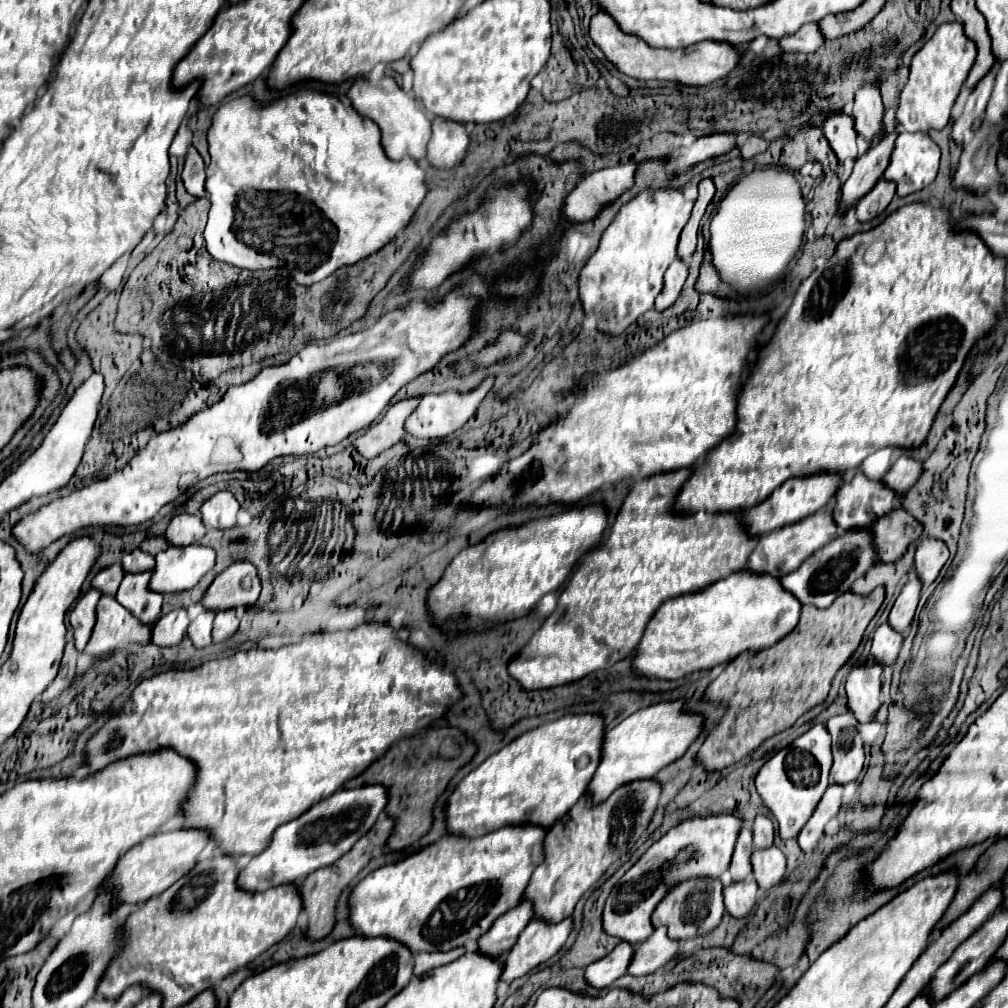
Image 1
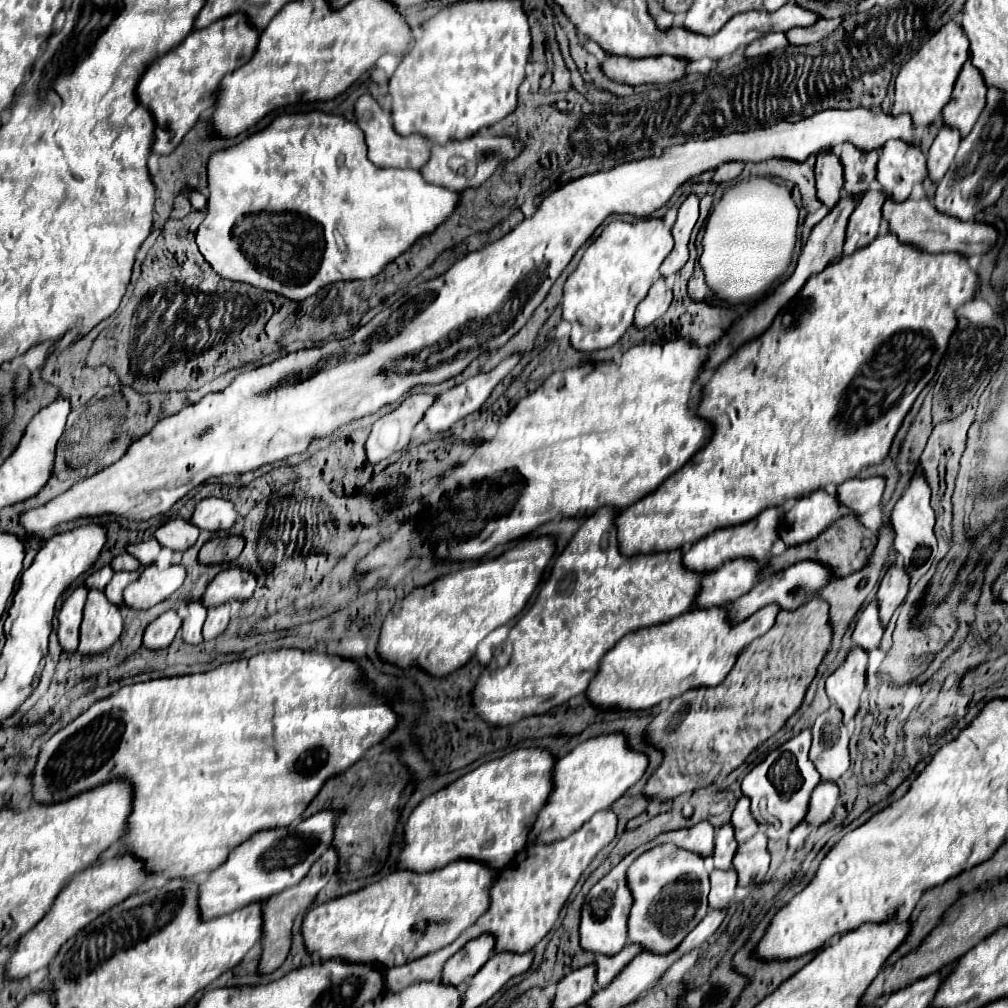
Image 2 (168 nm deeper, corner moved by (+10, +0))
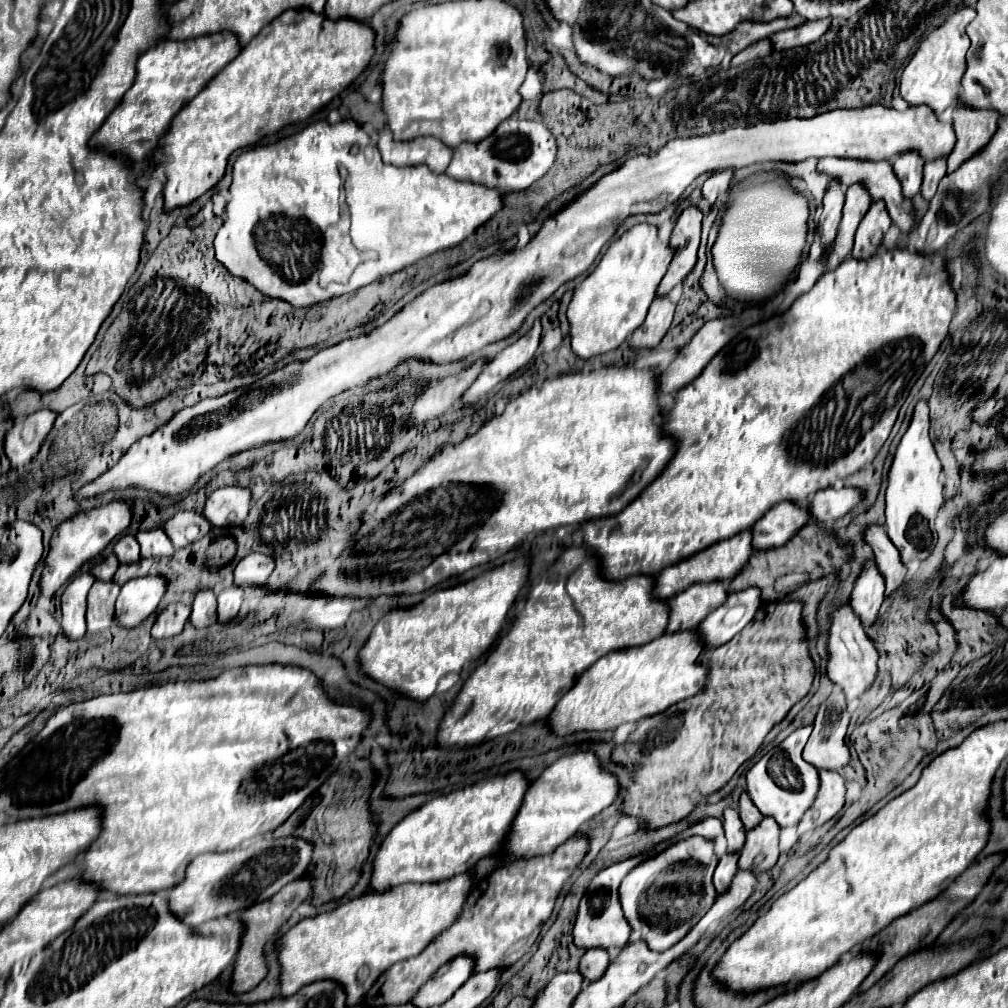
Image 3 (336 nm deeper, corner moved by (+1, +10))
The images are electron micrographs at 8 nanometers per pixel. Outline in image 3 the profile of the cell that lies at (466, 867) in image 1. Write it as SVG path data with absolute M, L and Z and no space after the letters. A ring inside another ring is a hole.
M471 871L455 875L455 879L431 883L431 885L403 885L389 889L389 893L379 895L379 893L369 893L361 895L353 901L347 901L339 905L337 909L299 921L295 927L291 927L287 933L283 933L275 941L277 949L277 961L281 967L279 973L279 983L281 983L281 993L279 997L293 997L301 987L311 985L315 981L335 981L345 989L347 995L347 1005L359 1005L363 1001L363 995L371 985L377 981L377 977L387 971L391 965L411 959L419 955L431 937L435 933L441 933L459 917L459 909L463 907L463 901L467 899L467 893L473 887L473 877Z

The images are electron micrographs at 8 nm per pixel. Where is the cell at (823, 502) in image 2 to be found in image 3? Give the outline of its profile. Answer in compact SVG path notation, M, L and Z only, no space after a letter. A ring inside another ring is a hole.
M775 505L775 509L769 509L753 527L753 549L765 551L779 547L787 543L789 537L795 535L795 529L801 529L809 521L809 513L805 507L799 505Z

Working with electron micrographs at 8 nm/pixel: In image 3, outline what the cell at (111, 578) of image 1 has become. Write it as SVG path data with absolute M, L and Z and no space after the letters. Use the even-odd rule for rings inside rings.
M111 553L109 557L105 557L103 561L99 561L99 563L95 563L95 565L91 567L91 575L93 575L95 579L99 579L99 581L111 581L117 567L119 567L119 561L117 561L117 557Z

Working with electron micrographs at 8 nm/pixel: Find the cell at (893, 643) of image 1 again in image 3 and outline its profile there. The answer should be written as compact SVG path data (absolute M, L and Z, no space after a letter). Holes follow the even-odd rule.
M865 561L851 591L851 609L855 611L855 615L859 615L865 629L869 629L875 623L879 605L883 603L885 597L883 593L885 593L883 575L877 571L873 561Z

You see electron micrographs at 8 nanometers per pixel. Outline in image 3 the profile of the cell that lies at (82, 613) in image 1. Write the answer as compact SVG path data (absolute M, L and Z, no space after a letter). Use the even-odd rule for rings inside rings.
M91 573L75 575L73 581L61 595L61 627L69 639L81 639L85 635L85 607L87 607L87 591L95 583Z

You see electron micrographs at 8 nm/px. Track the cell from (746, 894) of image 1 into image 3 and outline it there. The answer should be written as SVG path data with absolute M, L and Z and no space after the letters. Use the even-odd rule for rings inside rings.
M725 853L719 859L719 865L717 865L715 875L713 875L713 885L715 885L717 893L723 893L723 889L727 889L727 885L731 883L731 877L735 877L735 873L739 869L737 859L739 859L737 853Z

